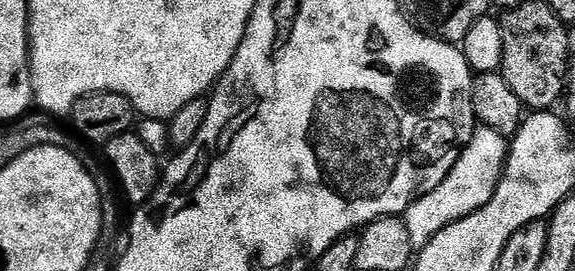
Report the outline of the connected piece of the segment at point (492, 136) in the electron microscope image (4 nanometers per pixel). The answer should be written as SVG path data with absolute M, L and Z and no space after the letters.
M481 126L474 131L461 152L461 157L455 166L426 196L420 196L414 204L403 213L403 219L411 230L411 242L414 249L420 250L447 226L459 222L459 218L467 218L473 212L478 212L495 194L501 175L505 173L505 159L509 156L510 141L506 133L496 132L493 128Z

